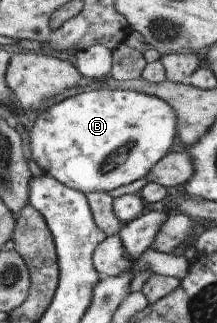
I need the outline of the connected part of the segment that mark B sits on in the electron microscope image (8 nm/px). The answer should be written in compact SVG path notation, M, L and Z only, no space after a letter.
M94 89L93 91L84 91L84 93L64 98L44 108L44 110L37 114L28 135L29 157L34 160L36 166L43 172L42 174L51 176L54 180L57 180L64 186L70 187L72 190L85 195L94 191L107 193L110 190L114 190L114 188L118 188L118 186L124 186L124 184L130 184L134 180L143 178L152 165L155 165L170 149L173 149L178 144L175 134L176 125L174 111L162 99L154 96L120 89Z

